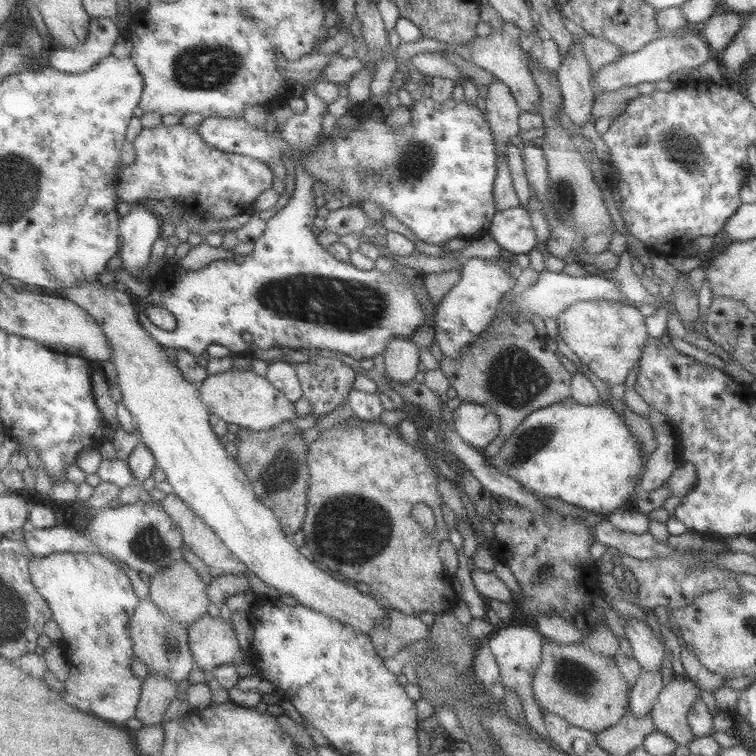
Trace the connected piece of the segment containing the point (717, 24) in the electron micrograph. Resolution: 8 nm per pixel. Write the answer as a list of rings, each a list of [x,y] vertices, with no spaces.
[[[728,11],[728,14],[712,16],[710,20],[707,20],[704,32],[702,32],[704,41],[714,52],[720,52],[729,47],[732,38],[737,30],[741,29],[743,22],[744,20],[740,20],[740,14],[736,18],[736,14],[732,11]]]

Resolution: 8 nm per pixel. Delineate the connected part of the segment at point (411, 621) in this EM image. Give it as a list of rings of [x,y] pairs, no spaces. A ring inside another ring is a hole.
[[[392,608],[389,614],[391,621],[376,627],[371,634],[377,650],[384,658],[402,656],[408,644],[428,639],[431,635],[432,626],[423,622],[419,616],[404,614],[397,608]]]

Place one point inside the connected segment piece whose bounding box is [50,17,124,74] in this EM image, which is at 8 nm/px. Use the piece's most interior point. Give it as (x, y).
(105, 32)

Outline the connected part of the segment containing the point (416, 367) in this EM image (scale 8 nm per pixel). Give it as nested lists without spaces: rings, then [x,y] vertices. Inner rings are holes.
[[[412,336],[396,337],[385,352],[388,377],[398,384],[410,384],[420,376],[420,348]]]

